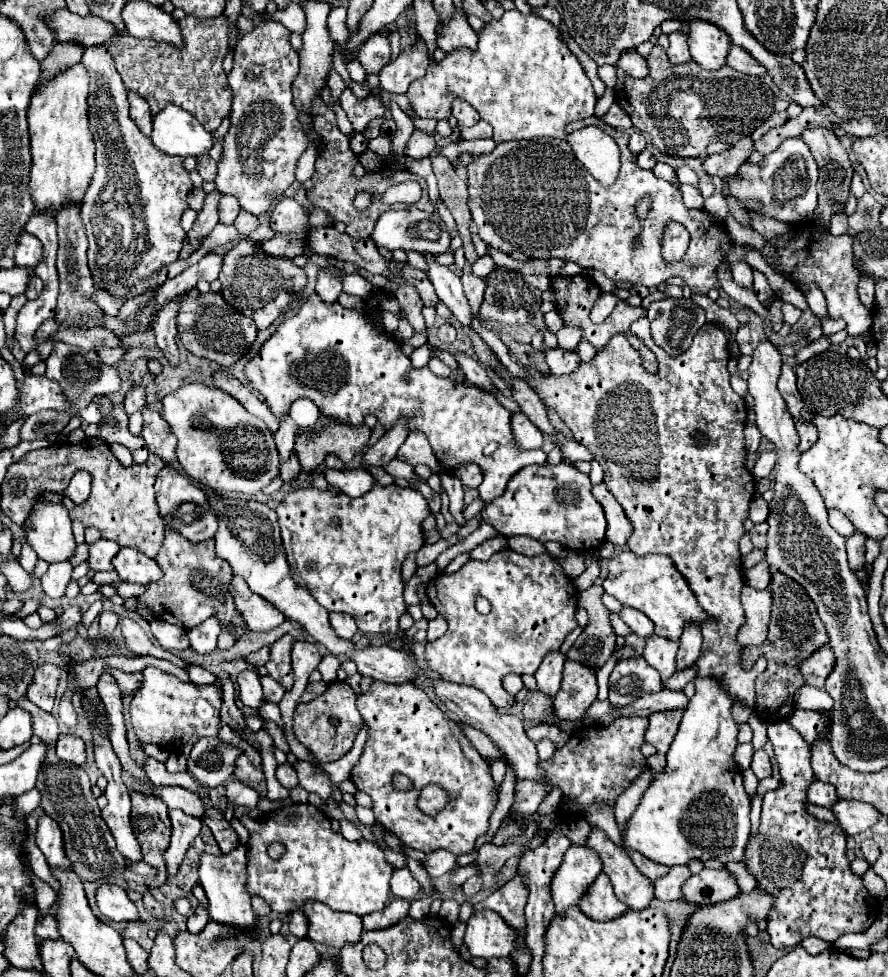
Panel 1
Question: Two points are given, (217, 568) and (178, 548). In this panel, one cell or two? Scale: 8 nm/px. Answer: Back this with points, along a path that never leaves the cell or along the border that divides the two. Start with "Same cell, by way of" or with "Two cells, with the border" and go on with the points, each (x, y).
Same cell, by way of (200, 551)

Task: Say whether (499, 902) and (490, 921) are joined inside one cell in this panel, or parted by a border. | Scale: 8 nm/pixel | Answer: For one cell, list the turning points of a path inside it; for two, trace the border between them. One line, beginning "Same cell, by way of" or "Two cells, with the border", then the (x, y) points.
Two cells, with the border (474, 912), (484, 908), (498, 912), (514, 930), (518, 931), (521, 939)

